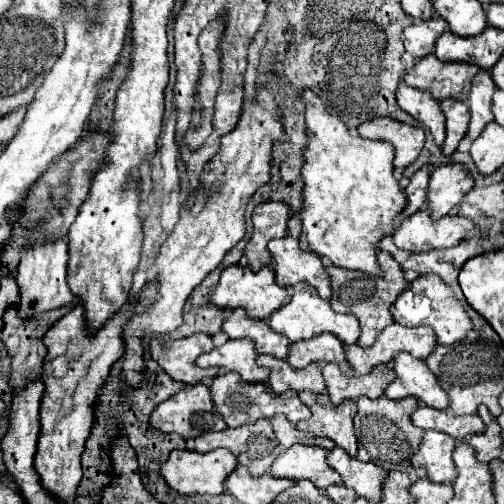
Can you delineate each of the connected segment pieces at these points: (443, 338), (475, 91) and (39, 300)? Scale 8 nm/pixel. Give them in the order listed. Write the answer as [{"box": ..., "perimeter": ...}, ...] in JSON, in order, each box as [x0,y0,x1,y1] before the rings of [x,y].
[{"box":[392,274,472,344],"perimeter":[[[422,274],[414,282],[410,282],[408,288],[392,304],[392,316],[402,326],[434,328],[434,332],[438,336],[438,344],[454,344],[472,330],[470,316],[466,314],[466,310],[454,296],[452,288],[448,288],[448,284],[444,284],[444,280],[440,280],[440,276],[436,276],[436,274]]]},{"box":[468,70,496,140],"perimeter":[[[480,70],[474,78],[472,78],[472,90],[470,90],[470,98],[468,98],[468,108],[470,108],[470,128],[468,128],[468,136],[472,140],[476,140],[476,136],[480,136],[480,132],[494,122],[494,114],[492,114],[492,94],[496,90],[496,84],[490,76],[490,72]]]},{"box":[16,240,74,318],"perimeter":[[[66,240],[48,242],[48,244],[36,246],[30,252],[26,252],[26,256],[22,258],[22,262],[18,266],[18,274],[16,274],[16,282],[20,286],[18,312],[22,318],[34,316],[38,312],[58,310],[58,308],[74,302],[74,294],[70,292],[70,288],[66,284],[66,264],[68,264]]]}]

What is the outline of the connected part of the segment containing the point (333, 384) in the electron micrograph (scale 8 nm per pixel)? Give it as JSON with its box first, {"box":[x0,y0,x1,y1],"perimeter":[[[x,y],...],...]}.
{"box":[322,364,396,404],"perimeter":[[[324,364],[322,368],[326,388],[332,404],[340,404],[344,400],[356,400],[360,396],[380,398],[384,388],[396,378],[390,366],[380,364],[368,376],[344,376],[336,364]]]}

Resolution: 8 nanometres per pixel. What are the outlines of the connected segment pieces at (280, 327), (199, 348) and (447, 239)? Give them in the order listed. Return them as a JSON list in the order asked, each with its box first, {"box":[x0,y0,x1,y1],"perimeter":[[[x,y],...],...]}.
[{"box":[268,282,360,344],"perimeter":[[[300,282],[300,284],[294,286],[294,294],[292,294],[290,304],[278,308],[268,318],[268,326],[272,330],[284,334],[290,342],[300,342],[300,340],[306,340],[306,338],[312,338],[312,336],[320,336],[324,332],[330,332],[330,334],[338,336],[344,344],[356,344],[358,342],[358,336],[360,336],[360,324],[358,324],[356,316],[334,312],[330,308],[330,302],[328,300],[322,300],[318,296],[318,292],[310,284],[306,284],[306,282]]]},{"box":[150,334,218,384],"perimeter":[[[194,334],[182,340],[152,340],[150,354],[152,358],[168,372],[170,378],[180,380],[184,384],[198,384],[218,376],[216,368],[202,370],[196,366],[196,358],[204,352],[210,352],[212,338],[208,334]]]},{"box":[394,208,474,252],"perimeter":[[[422,208],[398,224],[394,242],[398,248],[410,252],[450,248],[460,244],[468,228],[472,230],[474,222],[468,222],[468,218],[464,216],[444,216],[440,220],[432,220],[428,216],[428,208]]]}]

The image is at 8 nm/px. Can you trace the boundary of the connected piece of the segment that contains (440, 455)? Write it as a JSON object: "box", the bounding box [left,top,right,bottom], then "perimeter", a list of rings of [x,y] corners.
{"box":[412,430,456,482],"perimeter":[[[426,430],[424,440],[412,458],[414,468],[426,468],[428,478],[432,482],[454,482],[456,480],[456,464],[452,460],[452,450],[456,448],[454,438],[444,432]]]}

